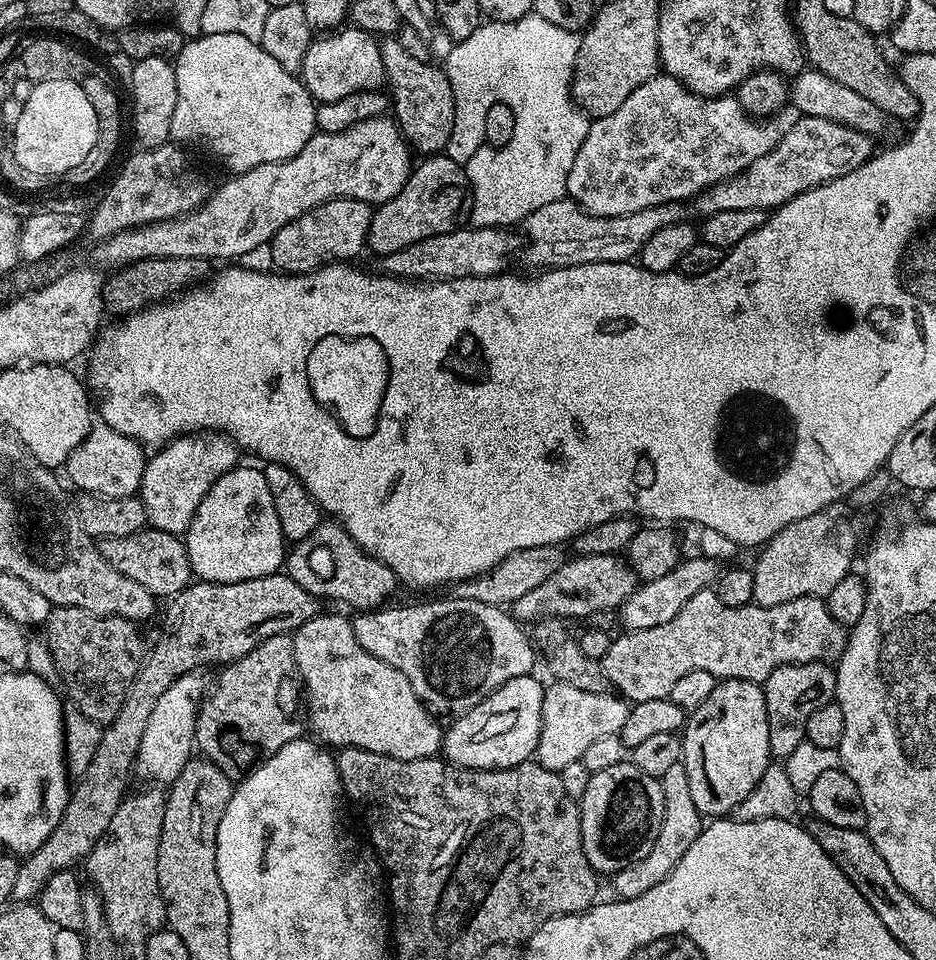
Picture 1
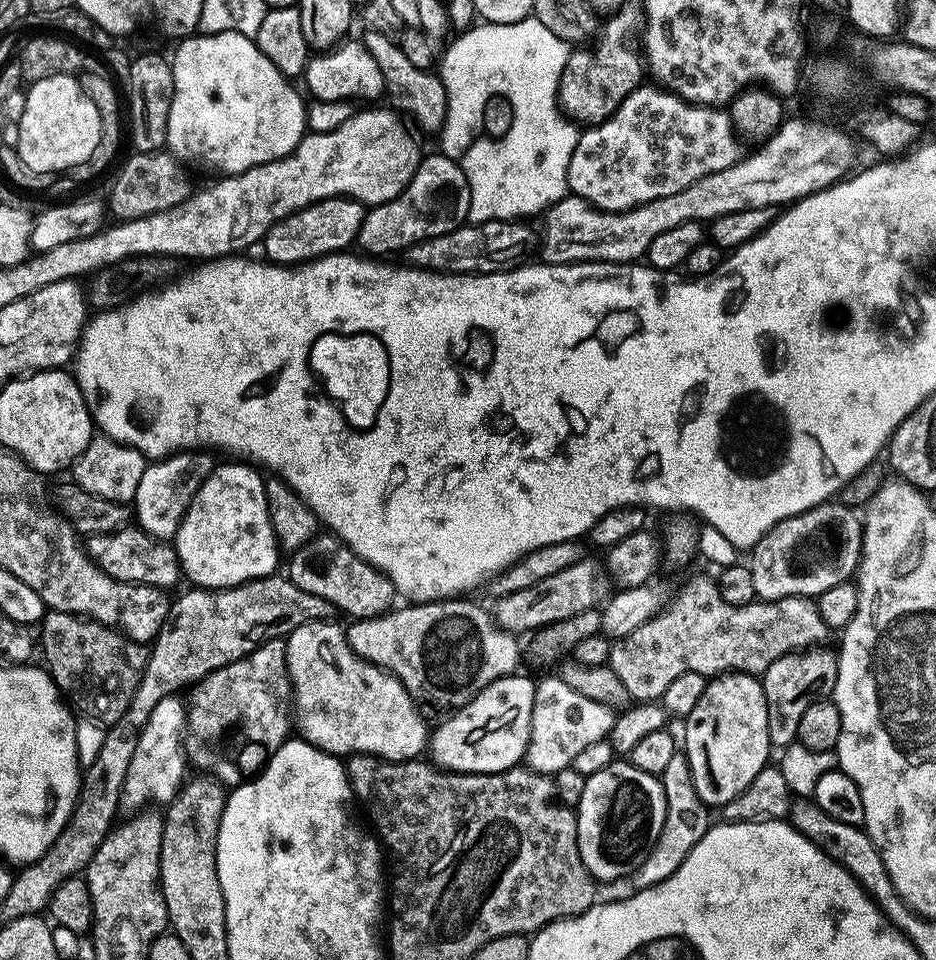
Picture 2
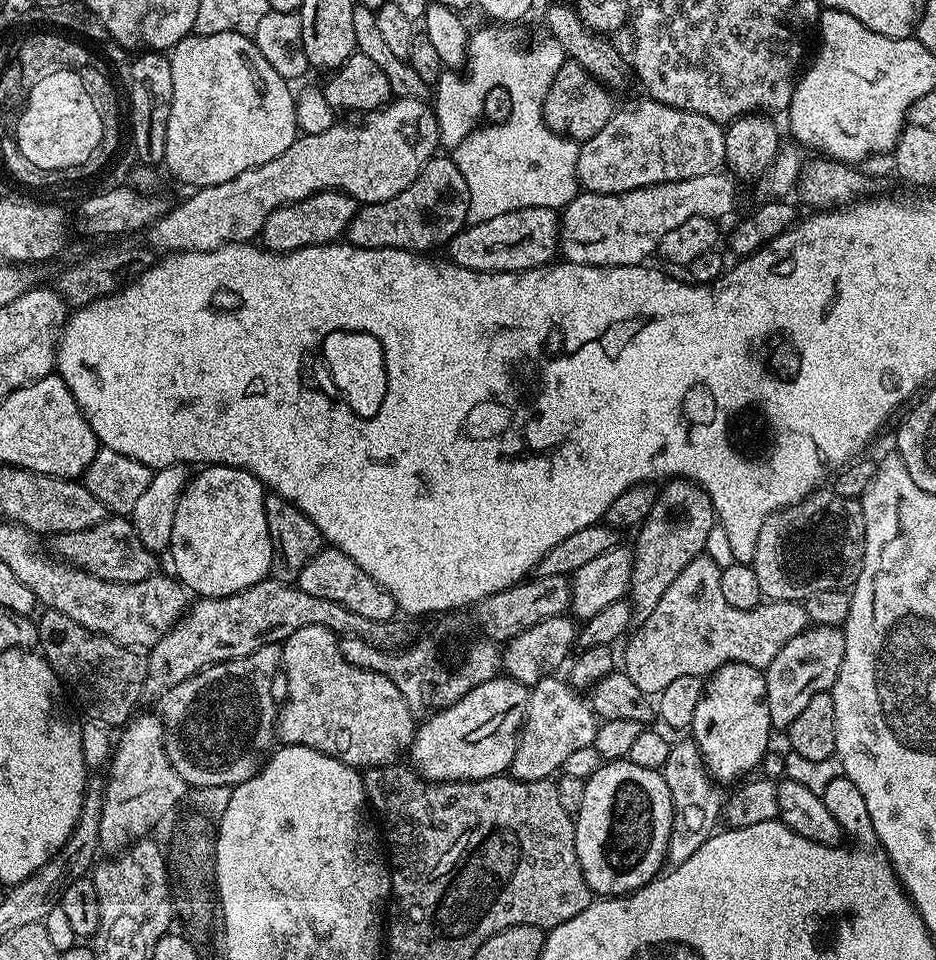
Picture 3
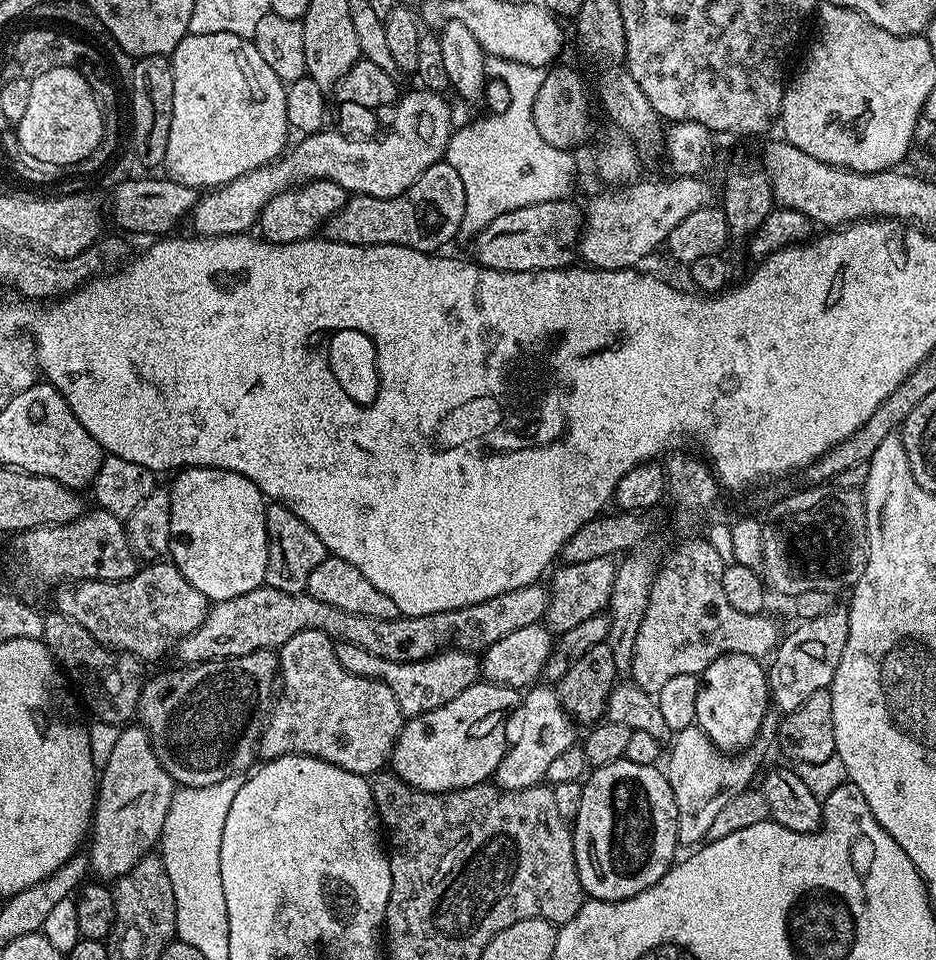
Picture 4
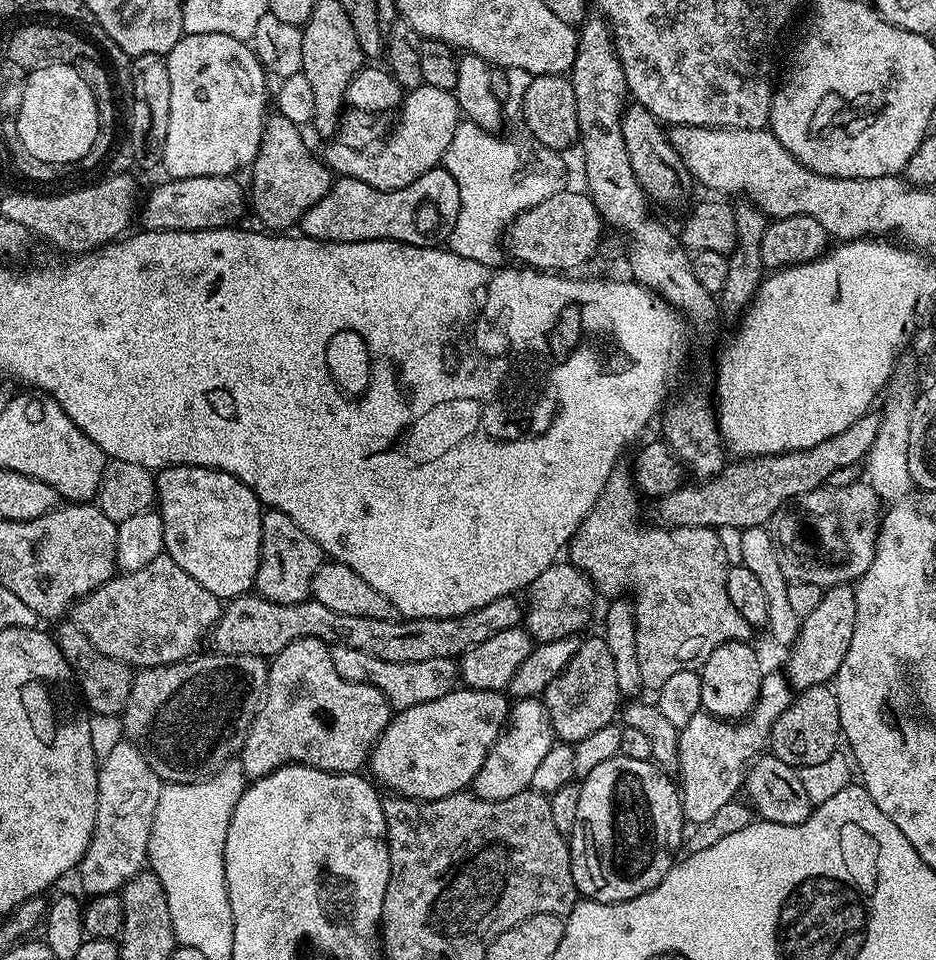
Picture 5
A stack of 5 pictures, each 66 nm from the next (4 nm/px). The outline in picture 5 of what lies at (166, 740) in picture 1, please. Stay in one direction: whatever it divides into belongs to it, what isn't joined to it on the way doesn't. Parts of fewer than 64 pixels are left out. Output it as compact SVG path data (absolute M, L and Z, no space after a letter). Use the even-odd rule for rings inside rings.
M121 739L121 744L111 745L104 760L98 767L98 802L94 818L94 834L86 854L79 862L80 884L88 891L89 897L119 893L130 878L145 871L148 864L148 843L150 842L151 826L154 822L155 810L158 809L159 794L162 781L158 774L146 762L146 758L131 740Z

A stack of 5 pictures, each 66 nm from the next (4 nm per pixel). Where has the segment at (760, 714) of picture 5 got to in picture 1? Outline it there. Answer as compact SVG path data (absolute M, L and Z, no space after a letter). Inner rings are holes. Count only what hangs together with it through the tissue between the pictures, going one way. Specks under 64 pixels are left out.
M683 763L675 764L665 776L659 777L659 782L664 803L664 817L650 854L646 854L642 862L634 862L634 866L626 866L611 877L615 895L622 900L633 900L638 898L638 894L646 894L650 886L658 886L658 882L662 882L674 870L674 866L682 862L682 854L686 854L686 850L694 846L694 842L706 827L705 817L700 815L698 806L694 806L694 798L690 798L690 778L686 778Z

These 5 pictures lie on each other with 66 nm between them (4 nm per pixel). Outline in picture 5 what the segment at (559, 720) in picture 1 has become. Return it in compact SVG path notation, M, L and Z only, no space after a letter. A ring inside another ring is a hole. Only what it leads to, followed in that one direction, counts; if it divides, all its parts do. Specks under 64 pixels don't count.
M540 698L516 700L510 708L510 719L500 736L494 742L490 754L486 754L486 762L482 762L482 770L472 780L471 791L483 800L505 800L514 798L514 794L529 791L535 770L542 758L550 751L554 742L552 723Z

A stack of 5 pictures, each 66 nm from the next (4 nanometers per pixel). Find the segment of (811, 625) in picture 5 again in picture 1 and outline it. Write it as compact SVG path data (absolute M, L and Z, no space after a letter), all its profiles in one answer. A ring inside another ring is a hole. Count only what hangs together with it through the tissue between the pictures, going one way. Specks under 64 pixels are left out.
M811 660L805 664L783 664L762 681L766 710L768 711L768 750L773 757L786 758L794 754L799 744L805 743L806 728L804 724L822 706L833 703L836 699L836 670L831 663L822 660Z

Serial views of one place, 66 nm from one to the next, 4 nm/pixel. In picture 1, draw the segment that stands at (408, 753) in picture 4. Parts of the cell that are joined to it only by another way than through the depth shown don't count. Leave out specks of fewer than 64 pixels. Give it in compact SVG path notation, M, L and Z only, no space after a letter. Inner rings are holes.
M535 675L510 678L502 686L498 686L488 696L467 709L453 722L442 736L443 759L459 764L462 768L513 768L515 764L525 763L535 753L540 737L542 722L542 698L545 685L535 680Z

